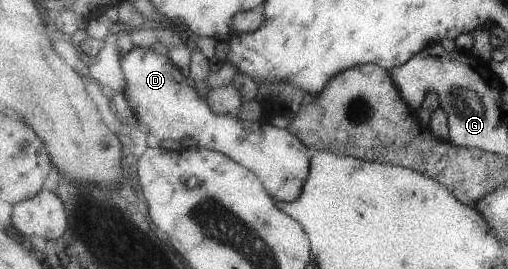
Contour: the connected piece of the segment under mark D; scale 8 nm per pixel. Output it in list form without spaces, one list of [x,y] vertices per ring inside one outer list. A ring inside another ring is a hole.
[[[135,47],[123,54],[120,66],[125,74],[125,98],[129,109],[147,126],[151,141],[173,139],[195,139],[197,146],[222,151],[244,167],[252,169],[270,191],[277,203],[296,201],[303,192],[304,185],[311,172],[314,152],[286,131],[283,124],[242,121],[235,113],[216,113],[210,109],[208,100],[204,101],[198,93],[194,79],[184,77],[184,73],[162,53],[156,53],[145,47]]]

